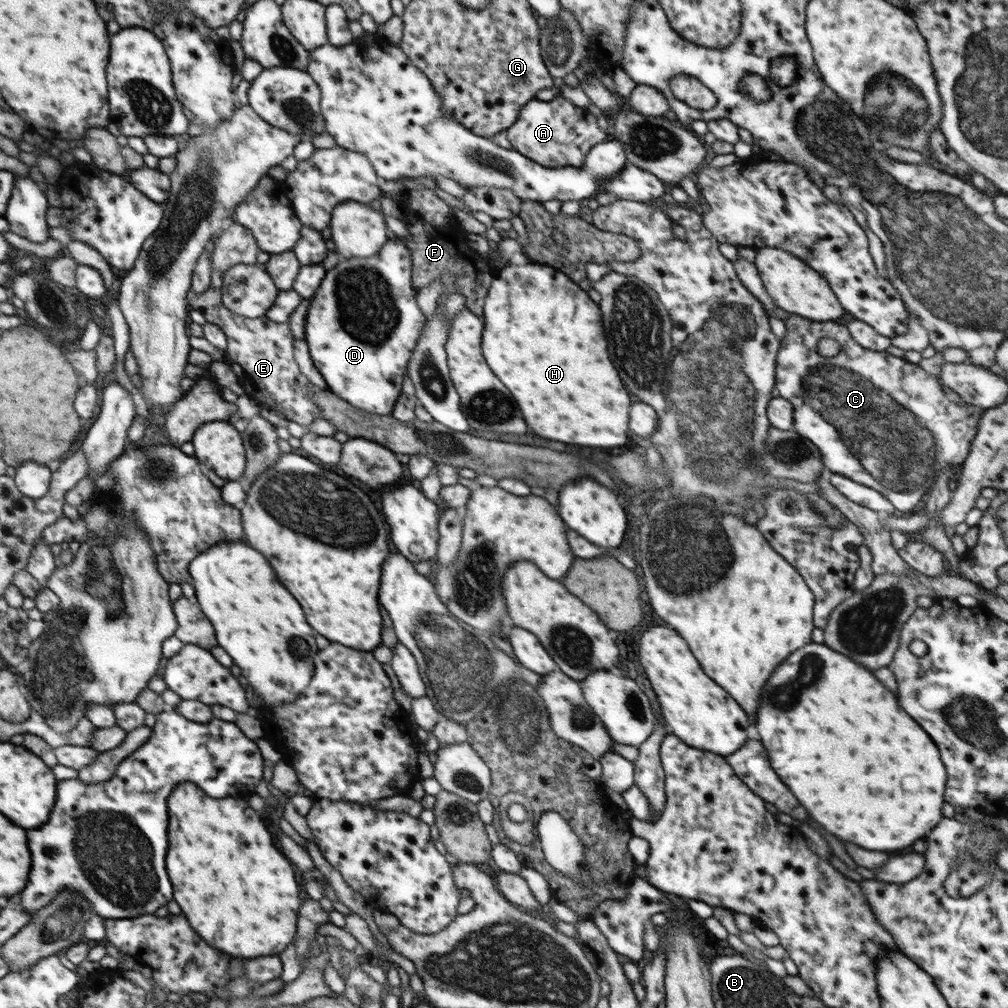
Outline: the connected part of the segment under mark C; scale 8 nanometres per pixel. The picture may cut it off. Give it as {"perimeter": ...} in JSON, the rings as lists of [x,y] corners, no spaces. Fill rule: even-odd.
{"perimeter":[[[790,313],[785,326],[786,336],[782,338],[776,359],[775,387],[780,397],[792,403],[792,429],[821,450],[827,473],[869,486],[881,492],[896,510],[910,512],[922,502],[922,498],[927,498],[940,470],[953,466],[957,469],[963,464],[975,439],[983,409],[950,401],[939,378],[920,365],[887,351],[878,352],[858,345],[846,325],[836,321],[811,321]],[[823,338],[834,339],[841,346],[839,353],[832,357],[820,355],[817,346]]]}

